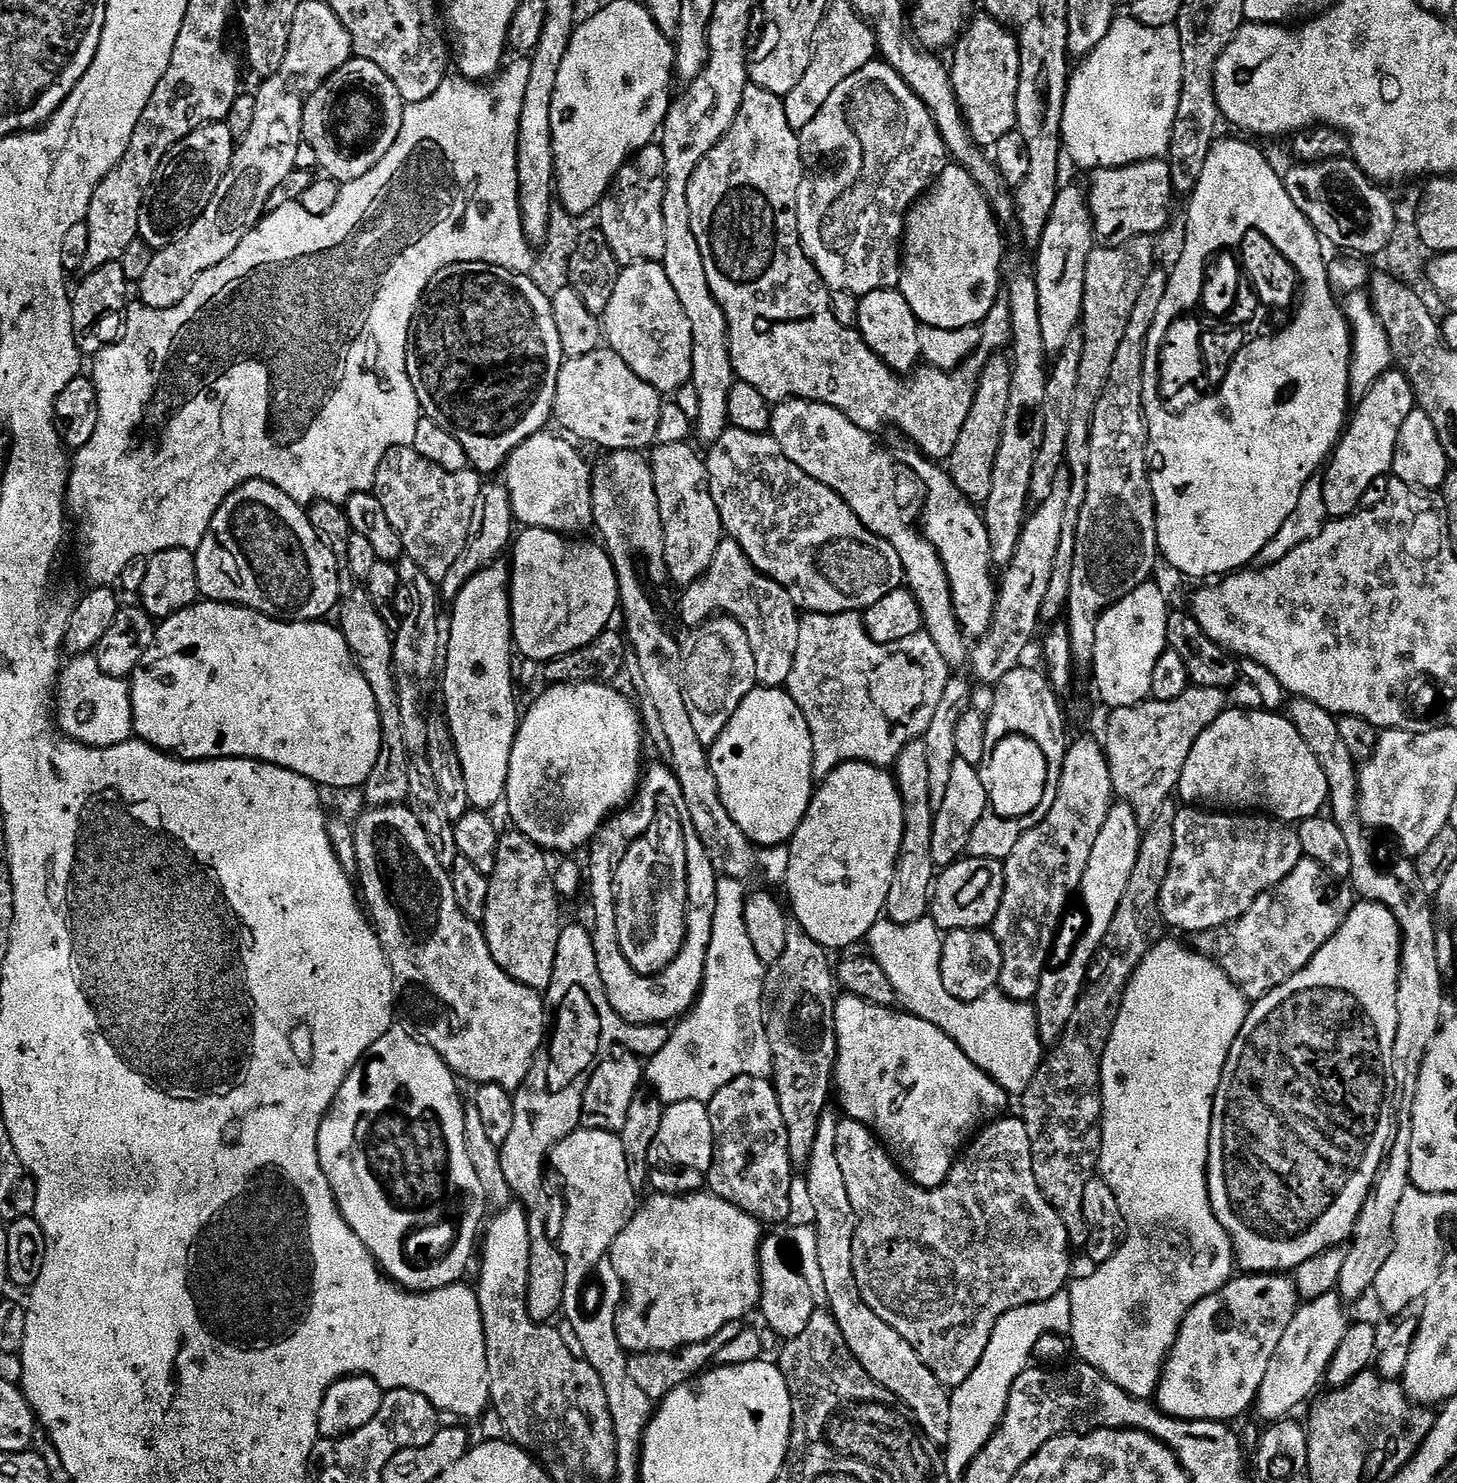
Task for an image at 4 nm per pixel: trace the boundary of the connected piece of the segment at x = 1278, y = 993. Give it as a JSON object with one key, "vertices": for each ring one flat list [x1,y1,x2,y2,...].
{"vertices":[[1353,903,1342,926,1320,947,1318,954,1298,974,1282,982,1273,992,1255,1001,1226,1058,1220,1085,1212,1107,1210,1146,1208,1147,1208,1188,1212,1213,1232,1240,1237,1265,1248,1274,1288,1274,1325,1248,1343,1245,1356,1225,1358,1214,1372,1192,1372,1184,1384,1160,1388,1141,1394,1131,1394,1108,1390,1103,1390,1061,1394,1034,1398,1030,1398,974,1400,973,1400,928,1394,914,1381,904]]}

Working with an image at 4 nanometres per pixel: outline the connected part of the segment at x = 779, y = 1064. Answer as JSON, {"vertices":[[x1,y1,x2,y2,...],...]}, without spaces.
{"vertices":[[789,923,786,930,786,950,778,962,767,965,762,990,762,1018,764,1033,770,1042,772,1055,772,1075,776,1086,778,1106,782,1106,782,1122,786,1122,788,1149,793,1165,807,1165,810,1152,814,1150,814,1138,818,1134,818,1122,829,1107,828,1092,834,1088,834,1069,836,1067,836,1001,838,984,834,979,834,968,828,965,829,953,821,944,814,942,802,931,799,924]]}

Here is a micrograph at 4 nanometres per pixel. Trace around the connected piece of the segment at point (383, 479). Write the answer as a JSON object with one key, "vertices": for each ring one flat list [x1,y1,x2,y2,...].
{"vertices":[[410,446,392,448,382,458,376,475,374,494,390,518,390,526,402,538,404,556,419,568,426,578,439,582,450,574,450,566,458,562,458,554,468,541,474,506,478,506,481,473,475,470,447,472,434,462,426,462]]}

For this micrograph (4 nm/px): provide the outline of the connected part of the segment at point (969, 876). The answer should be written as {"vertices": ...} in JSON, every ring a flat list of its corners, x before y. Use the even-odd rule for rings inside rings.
{"vertices":[[977,856,961,858,935,877,930,897,930,919,945,933,987,929,998,914,1003,893,1004,866,1001,861,983,860]]}

